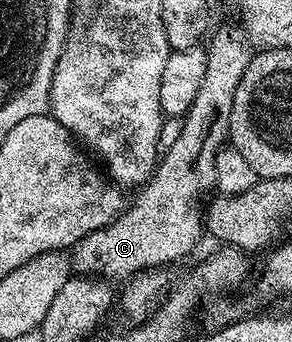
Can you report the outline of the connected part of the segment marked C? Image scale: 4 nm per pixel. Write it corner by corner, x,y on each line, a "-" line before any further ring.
239,25
236,26
224,26
216,35
211,35
210,41
207,43
206,49
208,55
206,56
206,80
202,80
202,88
198,88
198,96
194,96
194,104
188,109
186,117
183,119
180,131
176,134
176,139
172,143
167,143
166,149
163,151
162,157
157,161
156,169
152,171
152,177
139,187
138,193
140,194
136,198
136,203
129,205
123,213
119,215
109,226
102,228
98,232
90,232
90,236
86,236
82,241
76,243
74,247
74,253
71,255
70,261
74,267
75,273
80,276
99,276
104,280
113,280
112,278
121,278
121,280
127,280
133,278
135,274
140,274
143,270
155,270
157,268
168,268
171,262
176,262
179,258
184,258
192,249
196,246
196,241
199,240
200,234
204,230
204,210
202,209
202,202
200,206
199,198
203,196
204,190
212,190
216,185
216,177
214,176
214,162
218,156
221,146
225,145
226,139
229,137
228,125
231,120
231,109
234,105
235,89
238,88
238,82
242,78
242,74
246,72
247,65
250,64
253,51
248,51
250,47
249,39
246,37
243,29

